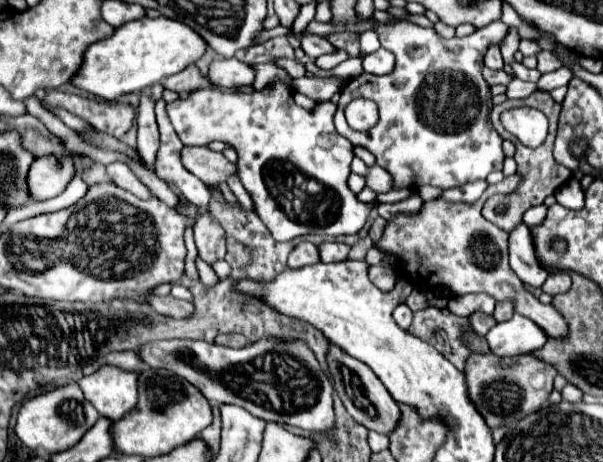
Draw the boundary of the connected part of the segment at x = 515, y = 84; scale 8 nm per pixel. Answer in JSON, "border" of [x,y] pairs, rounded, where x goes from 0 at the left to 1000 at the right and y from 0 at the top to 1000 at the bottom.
{"border":[[[847,171],[847,175],[841,180],[837,206],[841,206],[844,214],[864,214],[864,210],[877,210],[887,193],[891,193],[887,180],[874,180],[874,175],[864,175],[864,171]]]}

